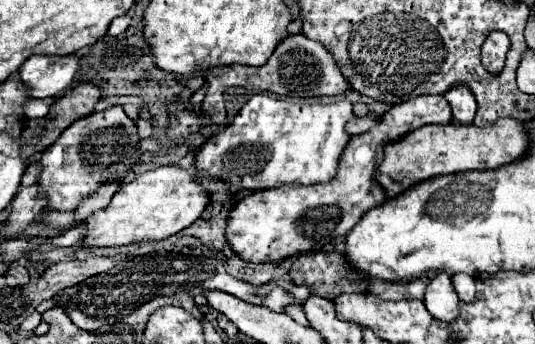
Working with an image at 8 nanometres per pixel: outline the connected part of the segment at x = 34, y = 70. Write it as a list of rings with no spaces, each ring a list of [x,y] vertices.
[[[32,55],[24,61],[18,75],[32,87],[32,95],[36,99],[56,97],[66,87],[70,87],[72,79],[80,69],[80,55]]]

